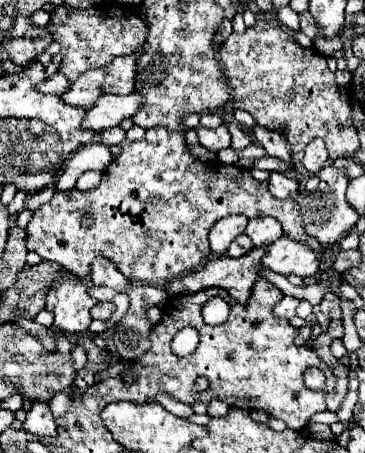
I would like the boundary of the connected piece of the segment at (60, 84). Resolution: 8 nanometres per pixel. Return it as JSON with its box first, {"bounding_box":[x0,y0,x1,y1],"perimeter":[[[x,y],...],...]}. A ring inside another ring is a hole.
{"bounding_box":[34,72,70,96],"perimeter":[[[56,72],[56,76],[46,78],[44,82],[36,84],[34,88],[36,88],[38,92],[46,92],[46,94],[56,94],[56,96],[60,96],[60,94],[64,94],[64,92],[68,90],[68,86],[70,86],[70,82],[64,80],[64,76],[60,76],[60,72]]]}

